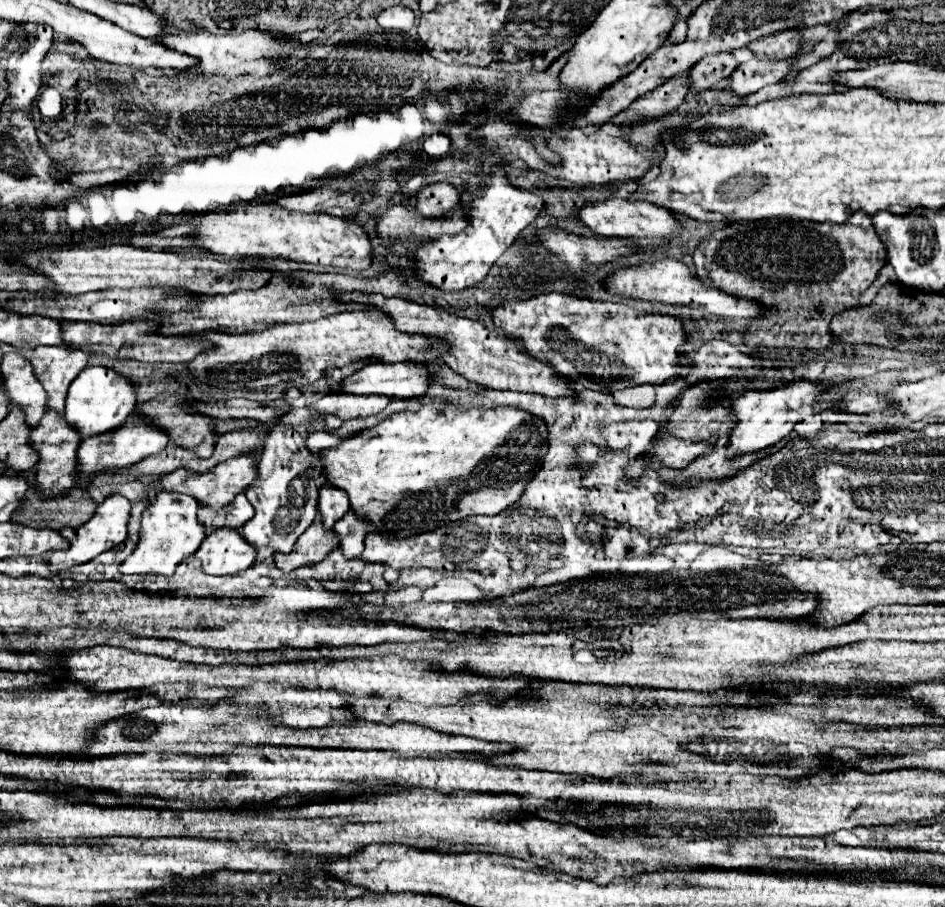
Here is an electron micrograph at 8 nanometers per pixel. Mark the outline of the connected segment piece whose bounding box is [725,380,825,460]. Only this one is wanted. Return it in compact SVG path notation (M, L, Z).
M797 380L783 388L775 388L769 392L747 392L741 398L733 400L731 414L737 424L729 434L729 450L727 450L725 458L733 460L737 456L743 456L749 452L759 452L759 450L765 450L765 448L781 442L793 430L793 426L799 422L799 418L825 410L825 404L815 402L823 390L825 388L819 388L807 380Z

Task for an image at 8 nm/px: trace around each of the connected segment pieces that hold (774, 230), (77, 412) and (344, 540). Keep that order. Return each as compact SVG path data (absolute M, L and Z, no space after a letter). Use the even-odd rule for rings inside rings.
M855 212L843 224L785 218L727 224L709 232L699 242L693 262L695 274L701 276L703 284L721 288L737 298L753 298L757 304L769 308L765 316L751 320L741 332L747 346L825 350L833 342L827 322L835 314L857 306L859 296L885 266L887 254L871 216ZM783 312L789 312L789 316L777 320Z
M87 366L69 388L65 402L65 422L75 428L83 438L99 436L121 428L127 416L135 410L135 386L117 372L103 366Z
M347 512L347 514L335 524L333 530L335 530L335 532L339 534L339 538L341 538L339 546L341 546L343 556L349 558L349 560L351 560L351 558L359 558L361 552L363 552L363 540L365 540L365 536L367 536L367 532L369 532L369 524L363 522L363 520L359 520L353 512Z

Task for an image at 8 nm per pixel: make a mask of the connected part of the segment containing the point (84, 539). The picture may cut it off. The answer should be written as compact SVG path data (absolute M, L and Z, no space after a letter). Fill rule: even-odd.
M113 494L109 498L105 498L99 506L97 512L93 514L93 518L89 522L85 522L83 526L79 526L77 530L69 530L63 528L61 536L69 540L69 550L65 552L53 552L53 560L49 560L51 566L59 568L59 570L67 570L75 564L85 564L91 562L95 556L99 556L105 550L111 550L115 546L119 546L125 538L127 538L127 520L129 520L129 510L131 510L131 502L127 498L123 498L121 494Z

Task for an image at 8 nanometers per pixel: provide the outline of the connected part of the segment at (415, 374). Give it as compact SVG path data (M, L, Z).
M369 364L343 380L345 394L385 394L393 398L421 398L431 374L425 364Z

